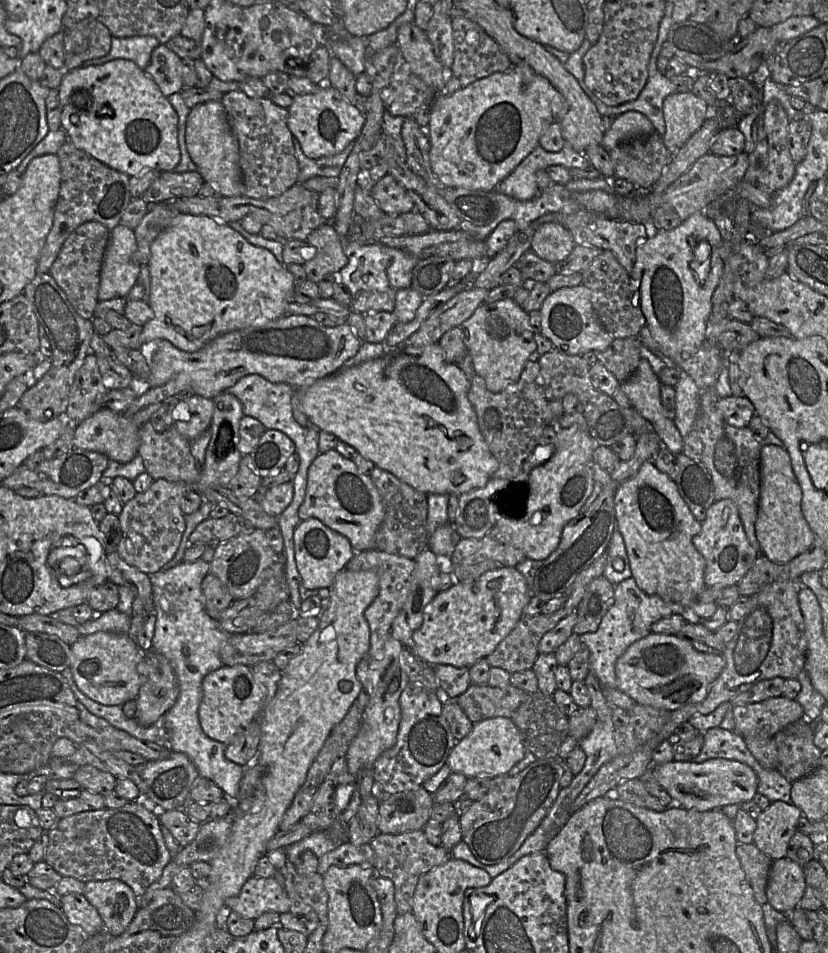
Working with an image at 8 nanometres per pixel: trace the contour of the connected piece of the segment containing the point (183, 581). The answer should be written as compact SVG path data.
M204 500L197 511L185 514L186 528L174 557L163 569L149 574L156 614L153 636L153 651L169 659L175 672L179 696L175 704L162 717L160 726L163 740L174 752L186 754L200 776L216 783L225 793L225 798L234 800L240 787L244 767L225 757L226 745L208 737L201 728L198 710L203 697L203 678L223 666L220 650L231 633L210 617L204 605L202 581L210 572L210 564L201 557L194 562L184 561L188 540L199 523L210 517L214 503Z

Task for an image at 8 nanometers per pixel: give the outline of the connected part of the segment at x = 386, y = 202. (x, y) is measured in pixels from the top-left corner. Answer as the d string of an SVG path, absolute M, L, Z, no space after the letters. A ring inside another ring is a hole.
M388 173L373 185L370 195L376 205L389 215L401 215L416 206L409 194Z

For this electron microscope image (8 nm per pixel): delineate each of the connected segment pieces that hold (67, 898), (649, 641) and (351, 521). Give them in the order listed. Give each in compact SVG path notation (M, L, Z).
M68 893L61 896L60 907L69 922L78 927L85 936L93 936L104 930L102 918L84 894Z
M650 633L632 643L618 658L615 673L618 689L636 703L674 711L702 702L725 665L722 654L700 652L679 635Z
M336 449L320 453L308 469L307 488L303 503L298 510L300 520L316 518L330 529L348 538L355 552L374 549L374 536L384 518L380 495L370 476L361 473L353 460L340 455Z

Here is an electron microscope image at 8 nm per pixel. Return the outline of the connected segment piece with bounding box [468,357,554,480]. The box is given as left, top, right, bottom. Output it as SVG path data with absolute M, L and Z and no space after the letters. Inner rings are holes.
M538 357L530 359L519 378L508 385L503 391L494 393L488 390L485 380L478 374L471 379L471 388L468 398L476 412L479 429L493 456L499 462L499 468L491 477L512 480L523 471L525 460L534 452L544 430L552 423L552 413L549 402L544 395L544 379L541 374Z

